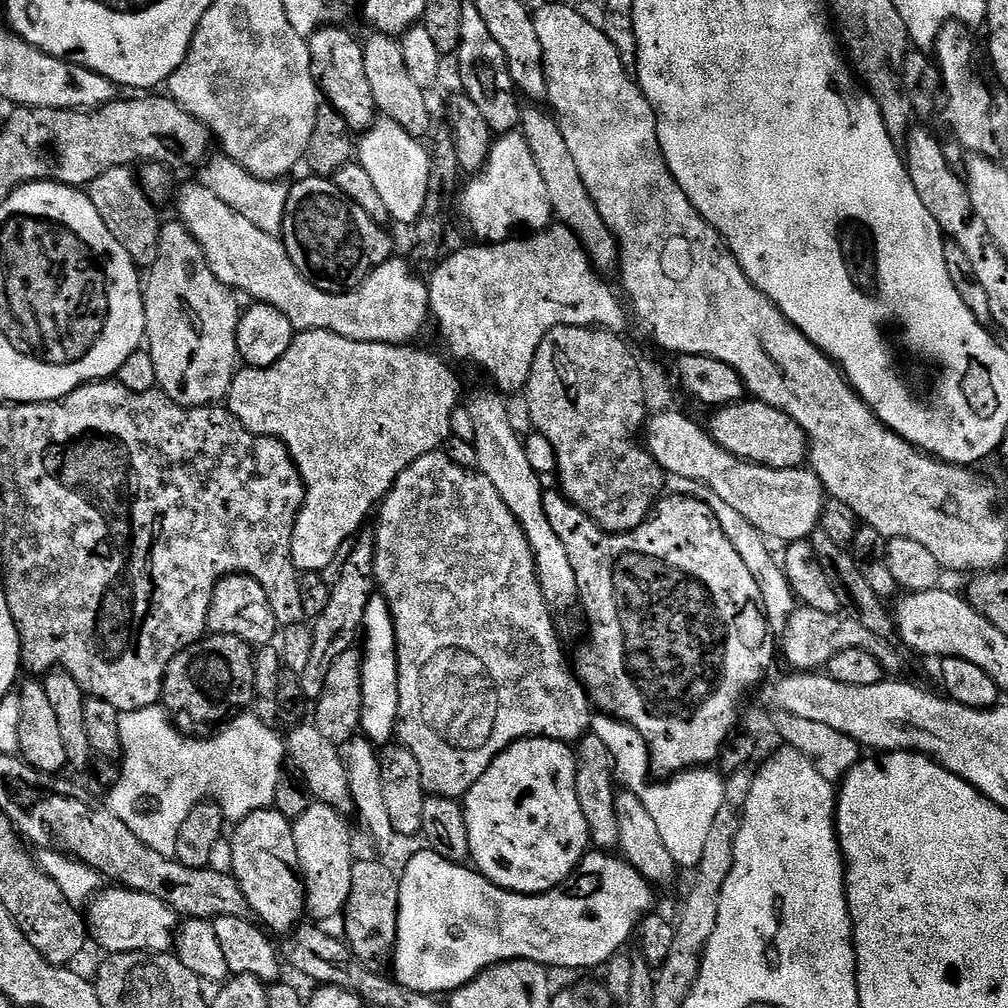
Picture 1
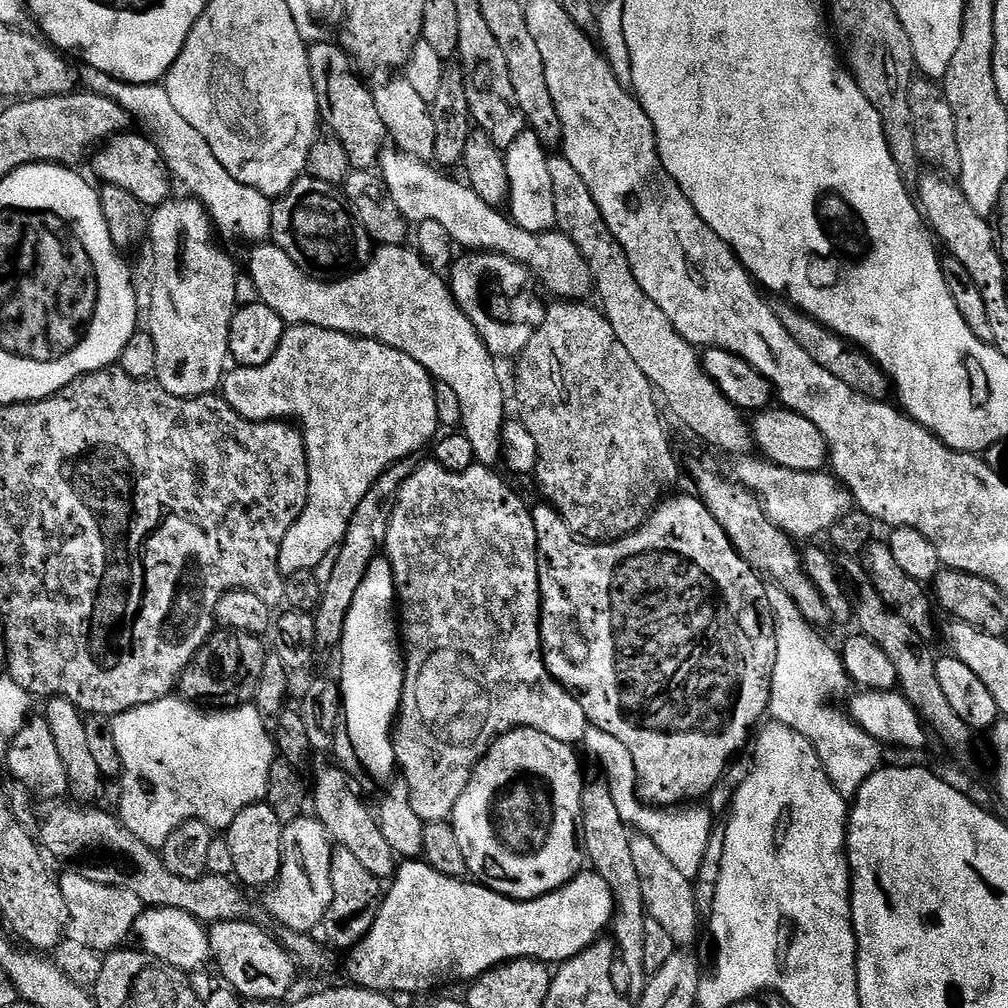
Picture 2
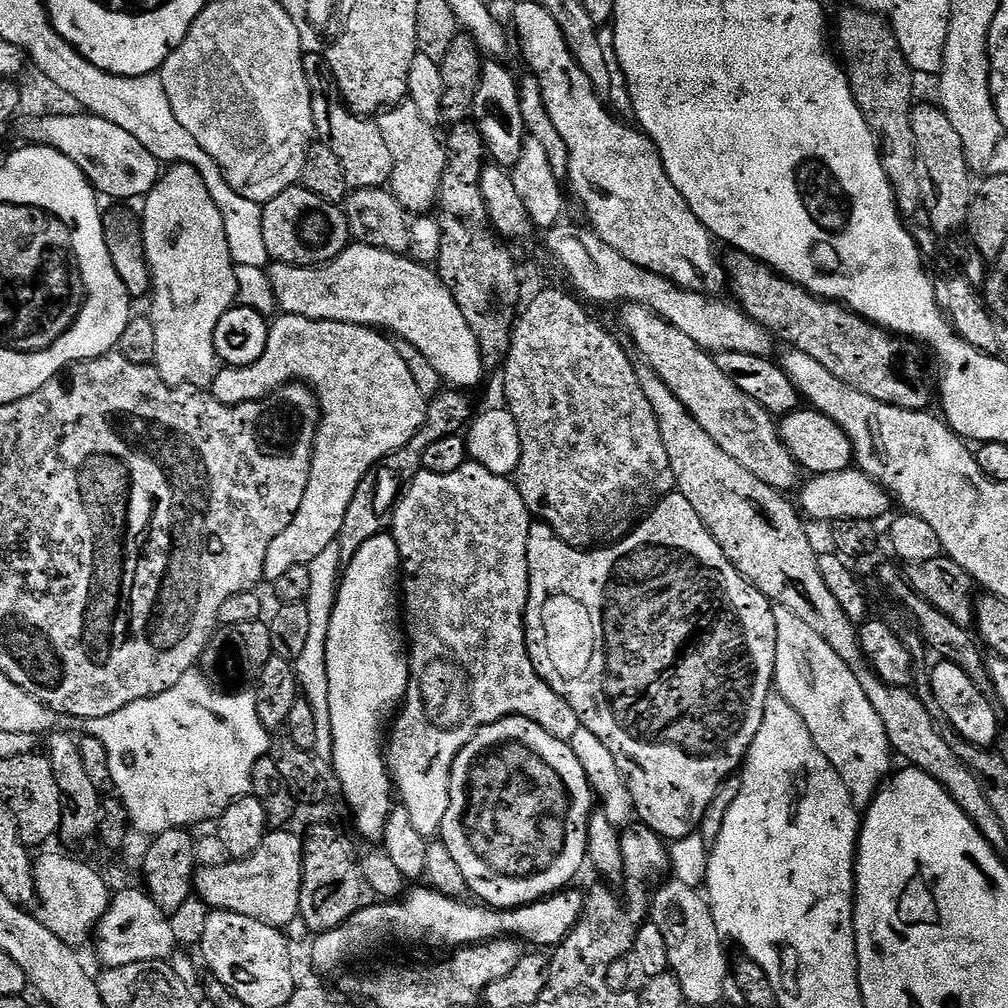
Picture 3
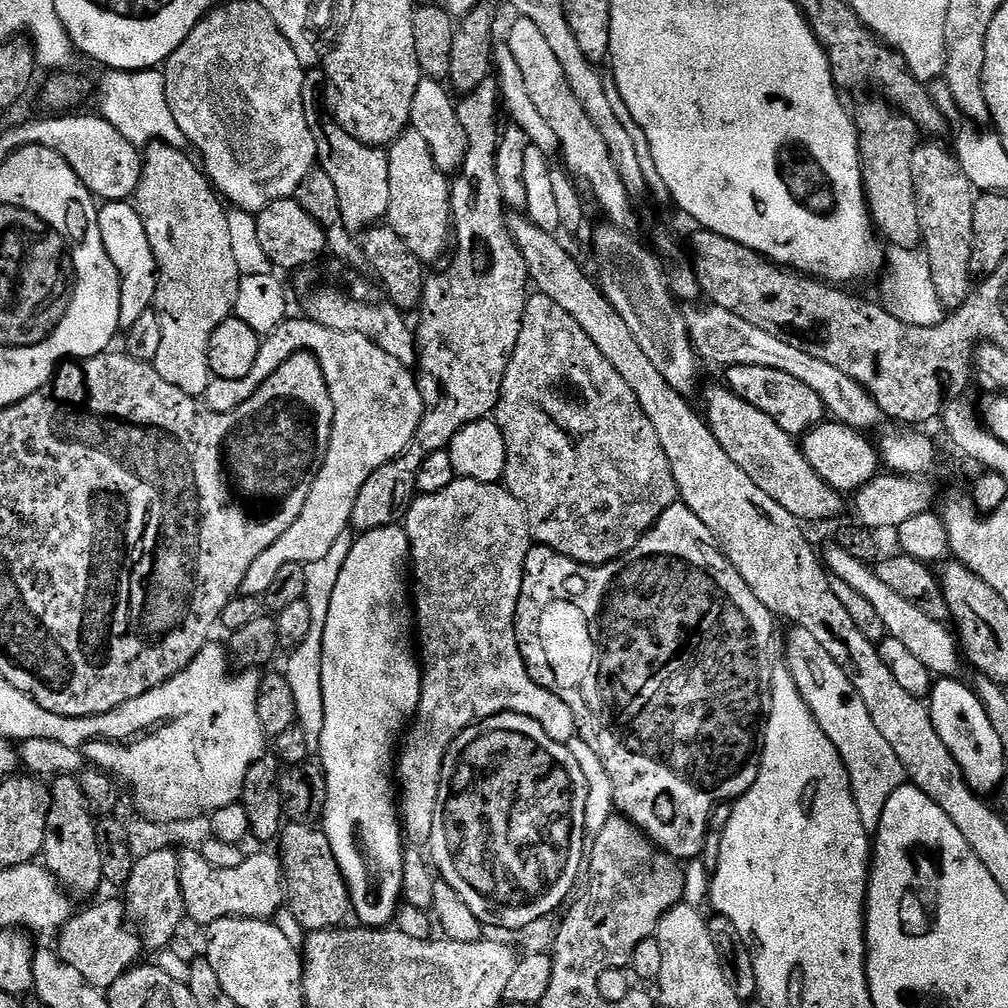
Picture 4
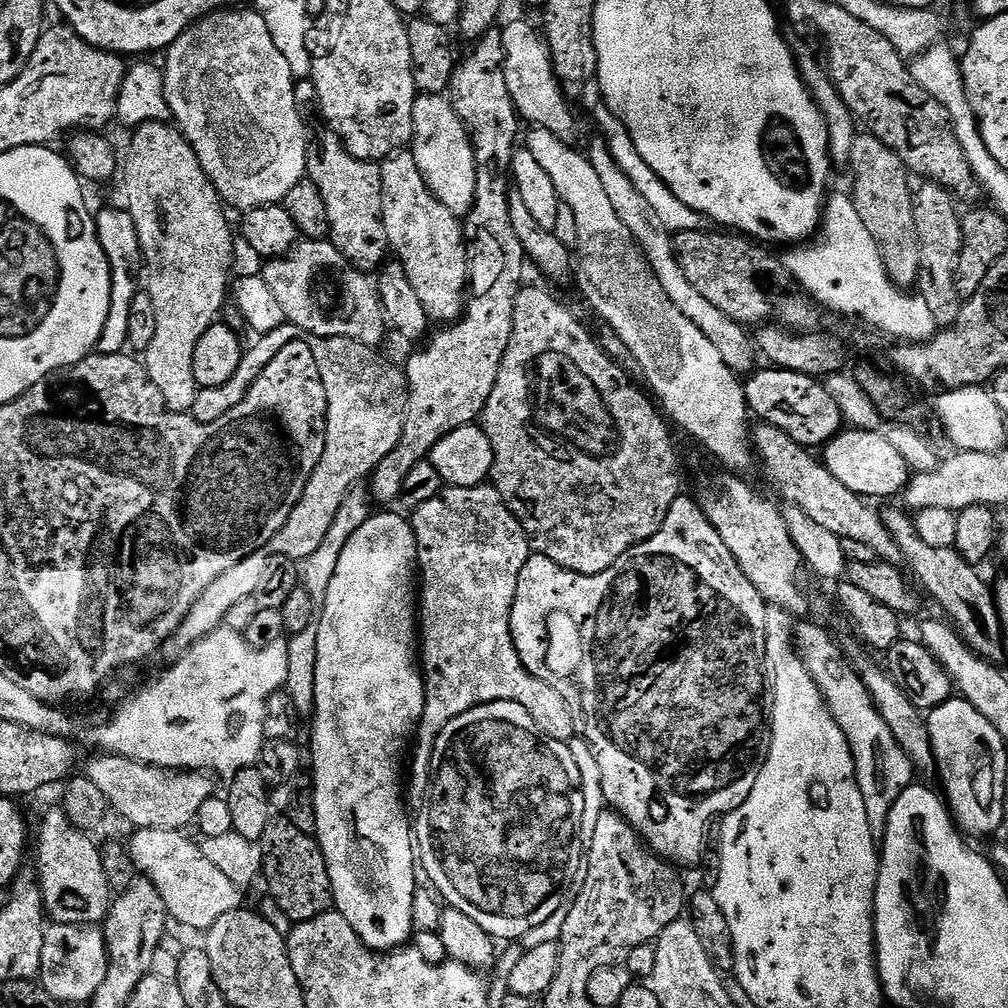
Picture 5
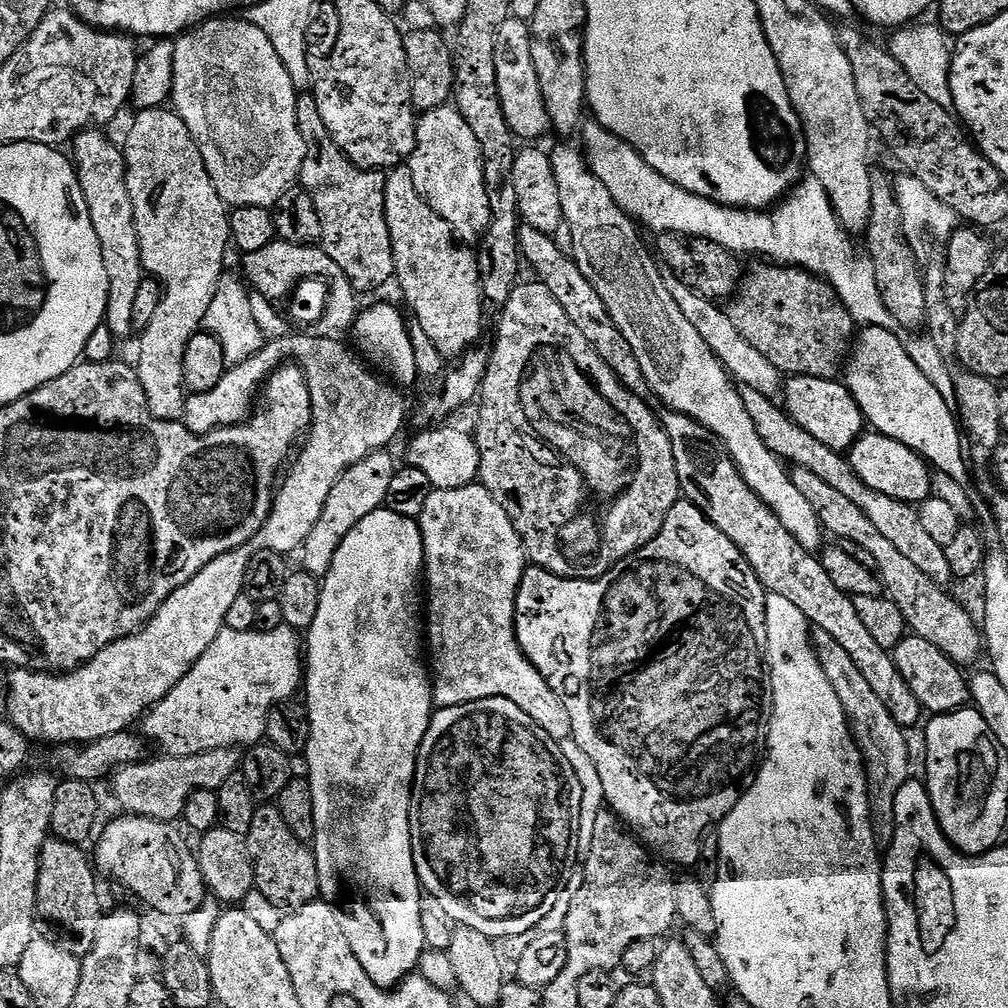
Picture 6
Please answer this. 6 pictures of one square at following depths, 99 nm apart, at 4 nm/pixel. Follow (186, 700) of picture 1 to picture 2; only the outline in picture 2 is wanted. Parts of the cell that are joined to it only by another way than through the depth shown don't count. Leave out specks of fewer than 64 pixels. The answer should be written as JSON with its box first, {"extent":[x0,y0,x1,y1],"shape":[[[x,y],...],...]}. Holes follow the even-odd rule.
{"extent":[178,630,266,706],"shape":[[[248,630],[213,631],[192,662],[184,667],[184,673],[178,681],[179,695],[196,702],[204,702],[200,700],[208,700],[213,696],[216,700],[224,699],[225,705],[228,706],[236,706],[247,701],[255,693],[258,682],[262,678],[266,644],[265,641],[263,644],[260,640],[263,639],[259,635]],[[208,670],[212,670],[212,676]]]}

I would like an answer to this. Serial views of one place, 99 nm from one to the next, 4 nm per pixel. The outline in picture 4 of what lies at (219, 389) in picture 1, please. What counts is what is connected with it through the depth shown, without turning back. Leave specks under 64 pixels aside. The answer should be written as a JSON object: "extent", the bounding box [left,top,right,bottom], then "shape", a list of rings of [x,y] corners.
{"extent":[134,142,241,398],"shape":[[[153,142],[147,145],[142,152],[143,172],[134,195],[134,205],[145,223],[147,237],[157,260],[154,308],[160,315],[162,342],[154,366],[158,374],[162,374],[166,382],[170,382],[170,386],[178,386],[178,390],[186,394],[203,398],[209,382],[214,379],[208,361],[210,338],[214,330],[218,330],[218,326],[222,326],[222,322],[236,311],[241,275],[230,247],[230,226],[225,205],[203,167],[186,153],[187,151],[169,144]]]}

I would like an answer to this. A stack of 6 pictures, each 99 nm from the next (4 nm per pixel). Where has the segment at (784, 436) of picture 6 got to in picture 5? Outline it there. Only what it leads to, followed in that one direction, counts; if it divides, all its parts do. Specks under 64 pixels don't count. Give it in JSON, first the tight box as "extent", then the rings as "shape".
{"extent":[882,507,1006,662],"shape":[[[903,507],[883,509],[882,515],[886,530],[890,530],[903,563],[908,563],[907,571],[914,577],[915,583],[936,599],[937,606],[945,612],[943,615],[968,644],[971,652],[976,652],[984,660],[1000,662],[1004,656],[1006,633],[1000,625],[993,589],[976,573],[979,572],[977,565],[966,562],[966,558],[962,558],[962,554],[958,554],[955,548],[938,550],[929,543],[922,542],[915,519]]]}

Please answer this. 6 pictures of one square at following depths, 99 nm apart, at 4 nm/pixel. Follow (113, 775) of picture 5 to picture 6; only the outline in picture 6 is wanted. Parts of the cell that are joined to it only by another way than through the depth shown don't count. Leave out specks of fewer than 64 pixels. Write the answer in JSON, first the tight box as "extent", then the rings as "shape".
{"extent":[111,748,242,823],"shape":[[[219,748],[188,756],[164,754],[161,757],[119,768],[111,779],[114,796],[127,815],[150,817],[164,823],[174,822],[183,815],[191,793],[198,789],[219,791],[226,780],[239,771],[242,761],[241,751],[235,748]]]}

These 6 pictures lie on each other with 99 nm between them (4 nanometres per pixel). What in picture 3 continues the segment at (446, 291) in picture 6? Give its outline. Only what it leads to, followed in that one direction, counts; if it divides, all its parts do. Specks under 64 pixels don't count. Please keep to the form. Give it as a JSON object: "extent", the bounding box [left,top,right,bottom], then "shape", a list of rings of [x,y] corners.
{"extent":[378,102,448,213],"shape":[[[405,102],[391,110],[385,111],[378,120],[382,130],[382,138],[386,138],[386,146],[390,150],[392,159],[392,179],[390,181],[390,191],[396,197],[396,201],[404,207],[405,213],[428,212],[433,207],[437,207],[440,199],[440,187],[444,181],[444,171],[448,168],[447,147],[436,137],[436,128],[427,124],[418,110],[410,102]]]}

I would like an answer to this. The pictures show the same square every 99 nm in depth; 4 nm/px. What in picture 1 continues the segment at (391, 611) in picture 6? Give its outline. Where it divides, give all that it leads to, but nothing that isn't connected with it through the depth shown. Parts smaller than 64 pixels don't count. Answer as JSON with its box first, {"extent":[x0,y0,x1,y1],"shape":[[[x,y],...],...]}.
{"extent":[359,594,400,746],"shape":[[[374,594],[366,606],[362,629],[362,714],[359,731],[372,744],[384,746],[396,736],[396,722],[400,718],[398,698],[398,658],[396,657],[396,631],[386,598]]]}

